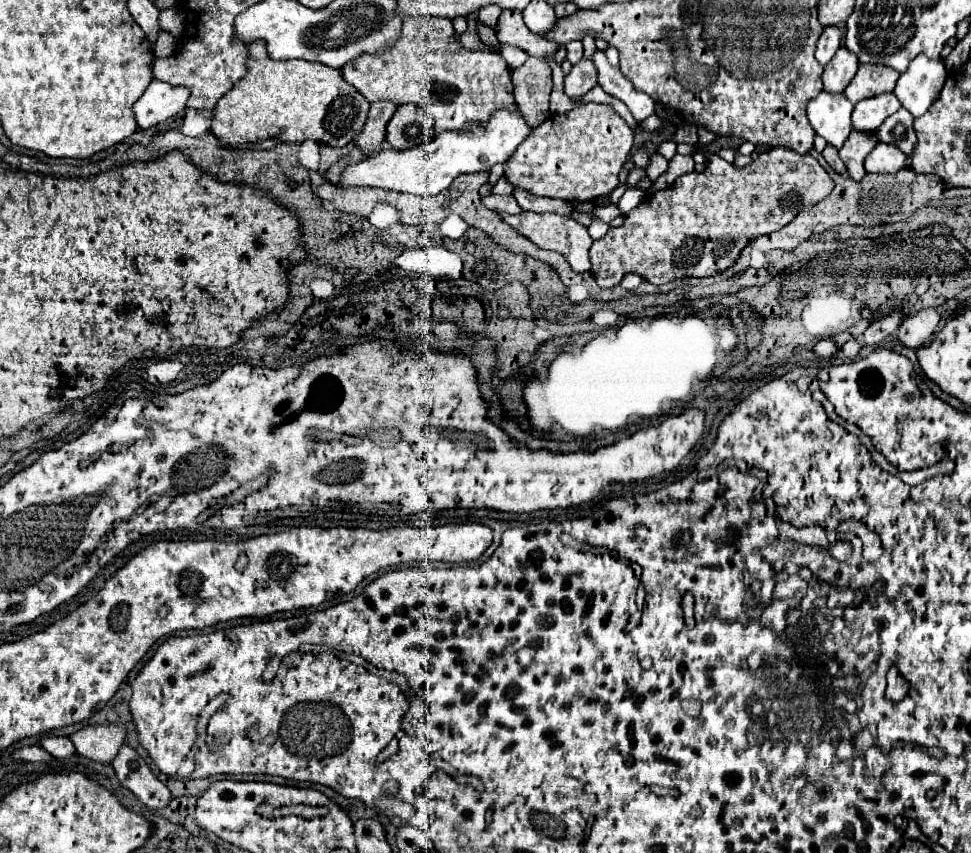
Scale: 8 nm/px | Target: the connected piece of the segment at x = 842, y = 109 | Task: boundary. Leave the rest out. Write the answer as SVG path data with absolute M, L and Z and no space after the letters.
M820 92L812 102L808 102L808 120L818 136L822 136L834 148L840 148L852 130L852 110L854 104L842 94L834 96Z

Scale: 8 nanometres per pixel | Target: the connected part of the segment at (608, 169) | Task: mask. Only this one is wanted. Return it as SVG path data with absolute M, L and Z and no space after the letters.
M588 102L570 112L554 114L544 124L540 124L532 132L532 138L522 142L516 154L506 162L504 178L514 186L514 190L526 190L534 196L562 198L570 204L592 202L598 196L610 192L618 184L618 174L622 170L622 164L626 162L630 148L632 148L632 128L626 124L626 120L618 116L610 104Z

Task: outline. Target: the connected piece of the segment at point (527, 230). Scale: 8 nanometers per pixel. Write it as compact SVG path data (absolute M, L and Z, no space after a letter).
M522 212L520 216L502 216L504 222L508 222L514 230L524 234L528 240L536 242L536 246L544 250L554 250L560 252L568 261L575 272L587 272L591 268L589 250L592 246L593 239L590 238L588 228L576 222L574 218L566 218L560 214L536 214L536 212Z

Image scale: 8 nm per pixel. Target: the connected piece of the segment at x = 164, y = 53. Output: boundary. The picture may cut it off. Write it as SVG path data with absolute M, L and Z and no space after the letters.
M160 32L154 47L154 54L157 57L165 58L173 54L176 49L176 38L167 32Z

